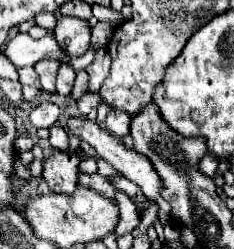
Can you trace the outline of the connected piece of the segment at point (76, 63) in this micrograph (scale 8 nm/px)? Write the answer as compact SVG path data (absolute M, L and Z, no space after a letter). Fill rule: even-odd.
M89 49L83 56L78 57L76 59L70 59L68 63L74 67L75 71L81 70L81 69L86 69L92 61L94 60L95 57L95 51L92 49Z

